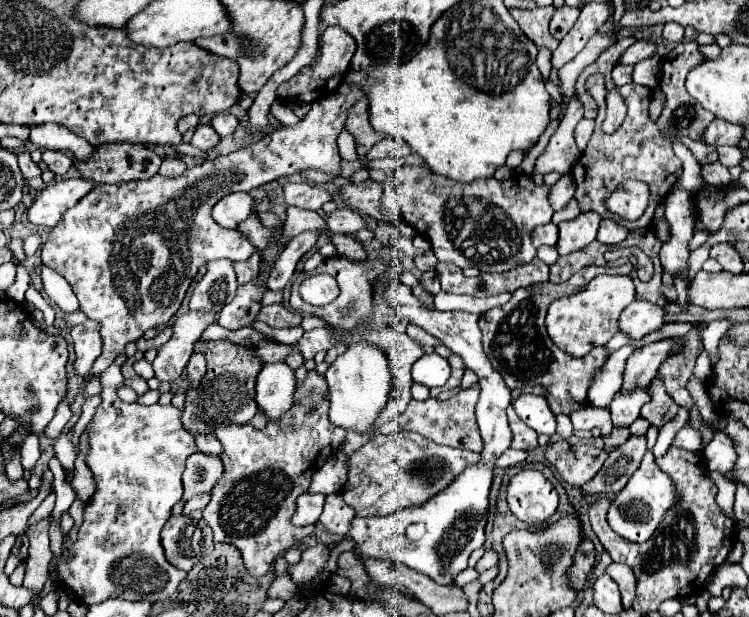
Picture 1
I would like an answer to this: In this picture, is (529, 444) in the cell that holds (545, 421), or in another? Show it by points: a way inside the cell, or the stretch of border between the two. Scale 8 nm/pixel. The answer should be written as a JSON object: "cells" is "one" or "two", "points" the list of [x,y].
{"cells":"two","points":[[512,405],[519,418],[525,424],[528,424],[529,428],[536,430],[538,435]]}

